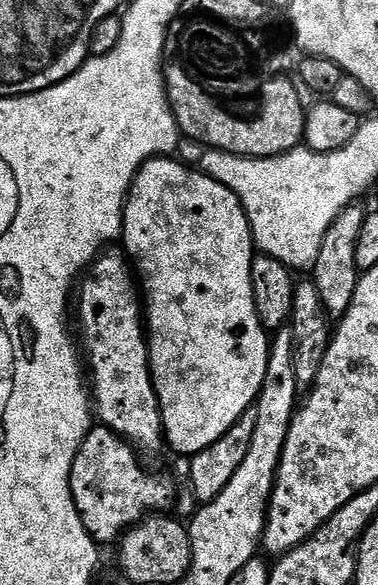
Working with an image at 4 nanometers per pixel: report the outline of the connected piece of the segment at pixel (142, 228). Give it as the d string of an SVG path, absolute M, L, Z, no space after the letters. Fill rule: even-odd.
M160 156L151 159L139 170L139 175L133 180L131 191L127 194L127 202L123 206L123 237L122 249L126 257L133 263L141 283L141 298L145 303L145 333L147 336L147 353L151 360L151 383L159 397L159 411L163 417L163 432L168 447L172 446L179 454L194 456L217 443L239 420L248 409L254 407L261 384L265 380L267 367L267 352L269 349L269 334L263 329L257 316L257 308L253 300L253 280L251 266L257 257L257 247L251 236L251 225L237 195L225 188L208 174L198 168L192 168L171 156Z

